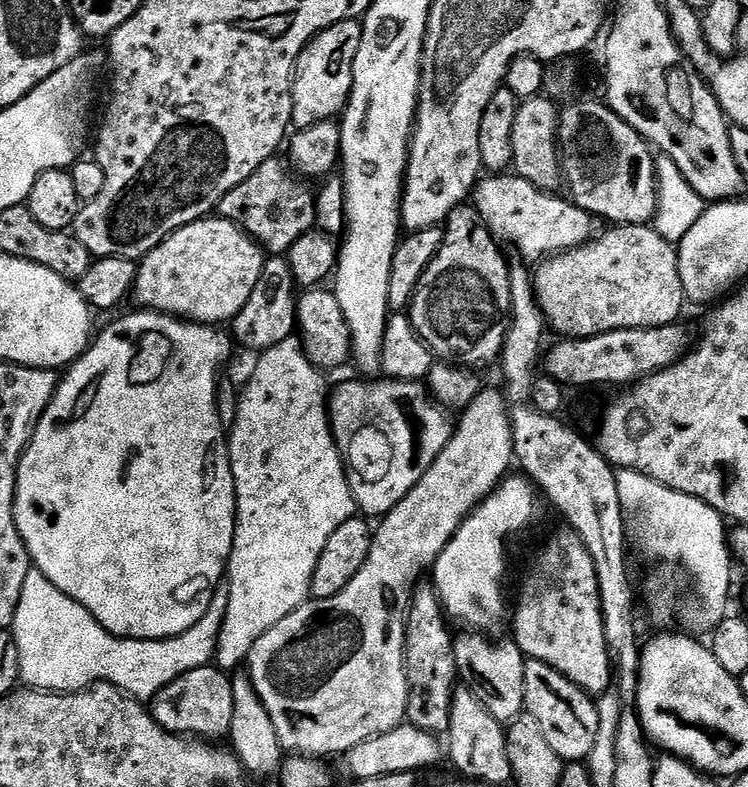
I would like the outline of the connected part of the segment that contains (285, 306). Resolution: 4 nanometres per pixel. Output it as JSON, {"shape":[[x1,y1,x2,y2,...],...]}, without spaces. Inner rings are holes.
{"shape":[[269,255,264,261,262,278,258,278,258,286,254,286,254,294,250,294,250,302,246,302,236,319,231,321,230,332,235,343,259,354,293,336,297,331,297,299,298,285,292,276,287,255]]}

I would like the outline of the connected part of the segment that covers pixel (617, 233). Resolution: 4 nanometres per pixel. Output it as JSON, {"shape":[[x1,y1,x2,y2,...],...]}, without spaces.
{"shape":[[622,224,609,227,609,232,597,235,595,238,582,245,581,248,571,248,568,252,559,253,551,258,545,259,535,269,534,283,536,286,536,301,544,315,544,323,549,329,557,332,560,338,579,338,582,336,593,336,594,334,606,334,610,330,634,330,635,328,657,328,667,324,675,324,681,319,680,311,686,308,684,291,682,290,682,278,678,270,680,261,677,249,662,234,656,232,655,227,648,224]]}

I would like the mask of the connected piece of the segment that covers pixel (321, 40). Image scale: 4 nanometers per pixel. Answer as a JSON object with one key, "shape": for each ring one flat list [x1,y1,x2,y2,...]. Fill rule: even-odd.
{"shape":[[360,20,338,22,319,32,302,50,292,79,292,124,297,129,339,117,348,107,348,97,352,95,354,58,358,54,363,29]]}

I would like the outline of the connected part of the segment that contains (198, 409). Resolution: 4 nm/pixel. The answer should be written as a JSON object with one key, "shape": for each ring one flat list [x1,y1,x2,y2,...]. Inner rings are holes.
{"shape":[[135,311,130,313,129,316,122,317,121,320,114,321,101,336,99,333,89,343,88,349,59,377,56,393,52,396,52,401,46,406,46,410,34,430,32,441,20,456,20,464,16,468,16,493,12,505,14,506,14,522,18,526,18,534,26,546,28,559,34,565,35,571,41,572,51,584,58,586,58,590,62,590,62,594,74,598,74,602,81,604,100,625,115,636,125,636,128,640,165,640,171,636,181,636,183,632,190,630,190,626,194,626,194,622,198,622,198,618,202,618,202,614,206,614,206,610,212,601,212,595,215,594,217,586,225,579,228,559,232,557,232,543,236,529,236,487,234,486,232,463,228,457,226,429,220,424,218,410,216,409,216,385,222,376,220,363,231,354,234,344,227,331,217,330,207,324,193,324,191,320,185,320,179,316,170,316,166,312]]}

